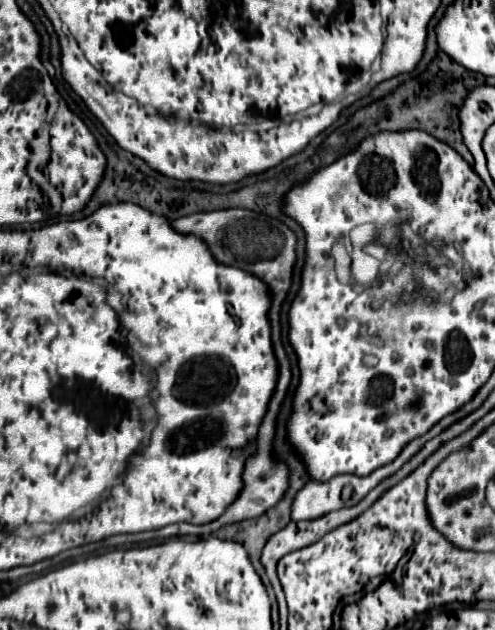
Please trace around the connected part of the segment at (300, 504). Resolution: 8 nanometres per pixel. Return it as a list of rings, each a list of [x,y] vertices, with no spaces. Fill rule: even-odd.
[[[423,434],[421,438],[415,438],[411,444],[407,444],[399,458],[395,458],[395,462],[371,472],[367,478],[359,478],[359,476],[353,476],[353,474],[339,474],[335,478],[331,478],[331,482],[323,482],[323,484],[317,484],[317,482],[307,482],[293,498],[293,504],[291,504],[291,520],[293,522],[299,522],[299,520],[315,520],[315,518],[321,518],[323,514],[329,514],[333,510],[341,510],[341,508],[351,508],[355,506],[357,502],[361,502],[379,482],[383,482],[385,478],[389,478],[391,474],[395,474],[405,462],[409,462],[409,458],[413,458],[423,446],[425,442],[431,440],[431,434]]]

